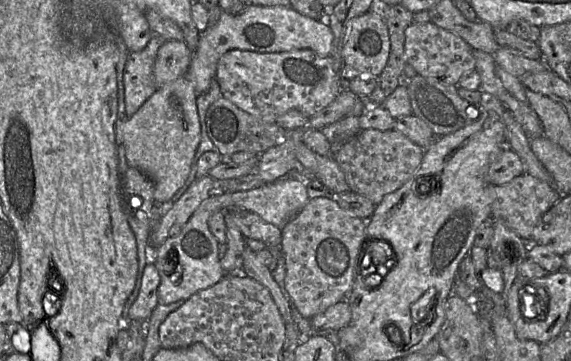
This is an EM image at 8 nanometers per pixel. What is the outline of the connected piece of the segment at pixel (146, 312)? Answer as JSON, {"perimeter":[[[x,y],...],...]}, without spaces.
{"perimeter":[[[152,262],[146,264],[139,294],[128,311],[126,321],[138,320],[147,322],[153,310],[159,304],[158,288],[161,277],[157,269]]]}

